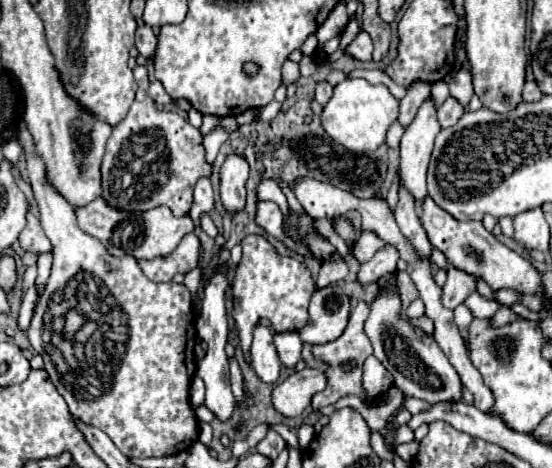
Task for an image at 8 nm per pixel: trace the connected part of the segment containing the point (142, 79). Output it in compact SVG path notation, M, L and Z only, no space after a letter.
M144 65L134 67L134 79L138 83L136 99L124 121L114 127L102 157L102 197L110 207L120 211L138 213L166 205L176 217L184 217L190 211L196 181L212 175L202 133L182 115L156 109L156 103L148 95L148 73Z

